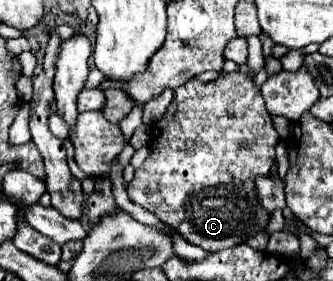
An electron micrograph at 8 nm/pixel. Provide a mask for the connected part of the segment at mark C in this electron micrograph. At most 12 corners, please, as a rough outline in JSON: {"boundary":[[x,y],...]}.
{"boundary":[[242,72],[188,80],[128,196],[208,252],[266,232],[280,140]]}

